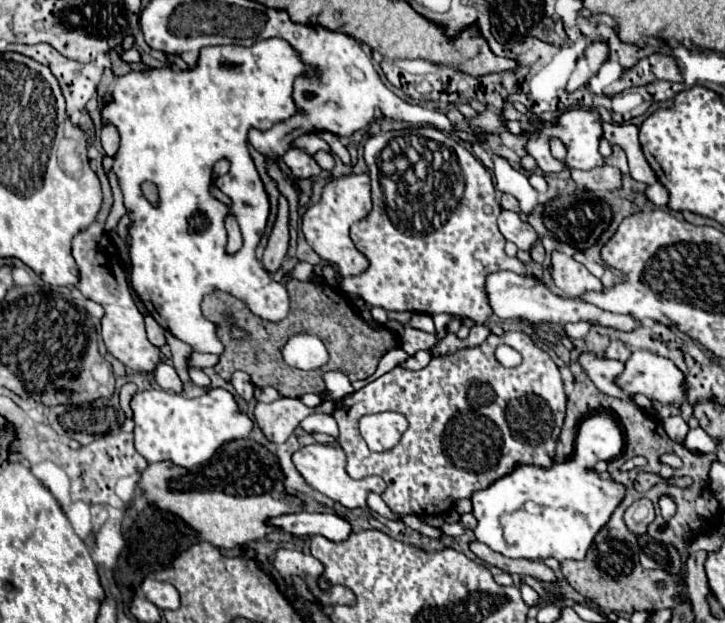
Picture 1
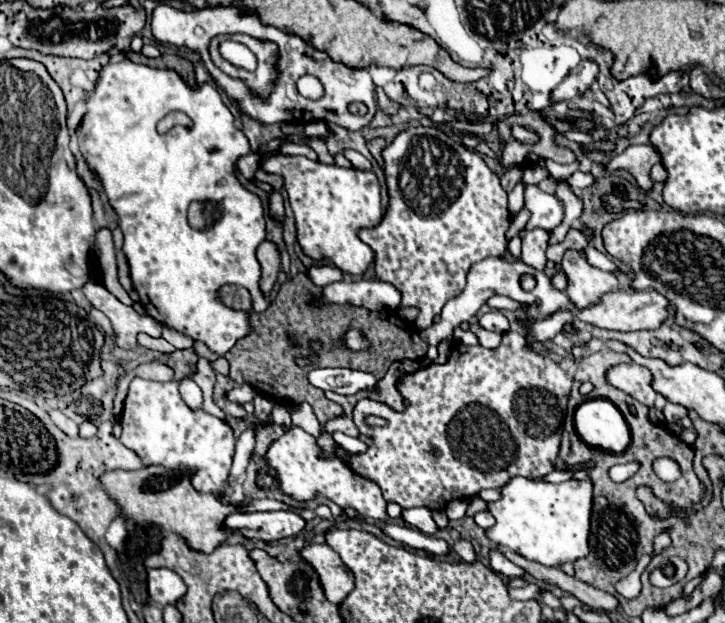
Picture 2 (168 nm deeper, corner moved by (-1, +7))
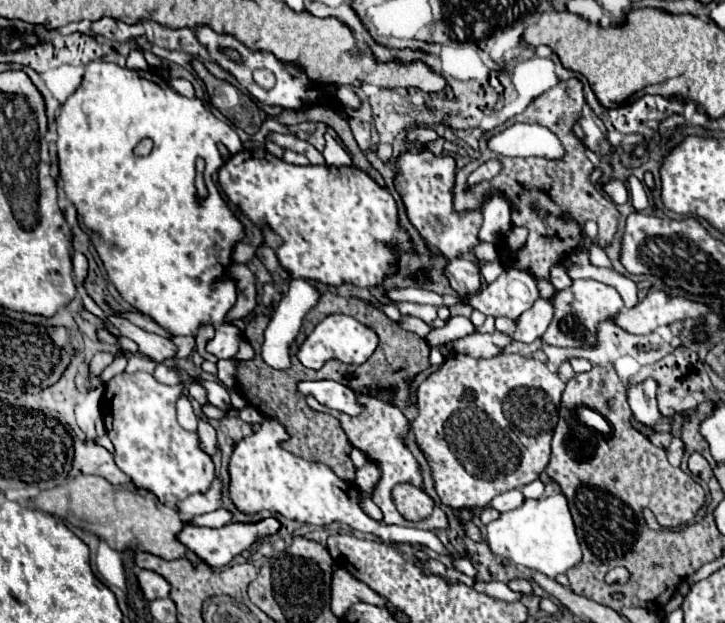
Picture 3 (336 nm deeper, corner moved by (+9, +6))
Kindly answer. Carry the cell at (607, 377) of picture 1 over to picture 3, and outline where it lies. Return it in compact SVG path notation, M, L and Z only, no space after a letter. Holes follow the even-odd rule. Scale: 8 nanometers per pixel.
M646 379L644 383L628 387L628 403L634 411L634 419L654 431L668 433L672 427L672 417L664 417L656 403L656 381Z

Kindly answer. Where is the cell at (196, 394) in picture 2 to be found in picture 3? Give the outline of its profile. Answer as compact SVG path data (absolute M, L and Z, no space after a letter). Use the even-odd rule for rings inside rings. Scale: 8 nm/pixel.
M182 395L182 397L178 399L176 407L178 407L178 423L180 423L180 425L182 425L186 431L192 431L192 433L196 433L198 417L194 415L190 401L188 401L188 399Z

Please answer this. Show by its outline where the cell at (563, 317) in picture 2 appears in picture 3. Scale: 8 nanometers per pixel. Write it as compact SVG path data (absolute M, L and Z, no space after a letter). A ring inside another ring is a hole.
M538 299L530 311L520 315L518 321L510 321L508 317L496 317L496 329L502 333L510 333L516 341L532 343L534 339L540 339L546 327L552 321L554 307L548 299Z

